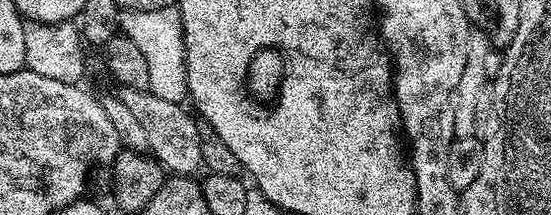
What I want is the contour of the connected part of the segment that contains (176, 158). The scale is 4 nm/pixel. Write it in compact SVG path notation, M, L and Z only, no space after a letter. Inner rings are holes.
M146 89L118 90L122 103L133 111L149 139L149 150L156 161L171 175L195 175L203 165L203 136L199 134L200 122L183 110L180 103L169 103Z

